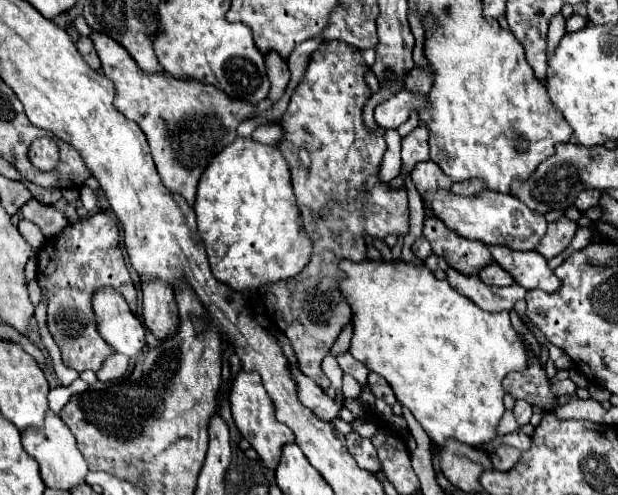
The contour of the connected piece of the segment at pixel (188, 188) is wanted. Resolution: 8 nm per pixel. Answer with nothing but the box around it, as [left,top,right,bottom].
[91,33,257,205]

